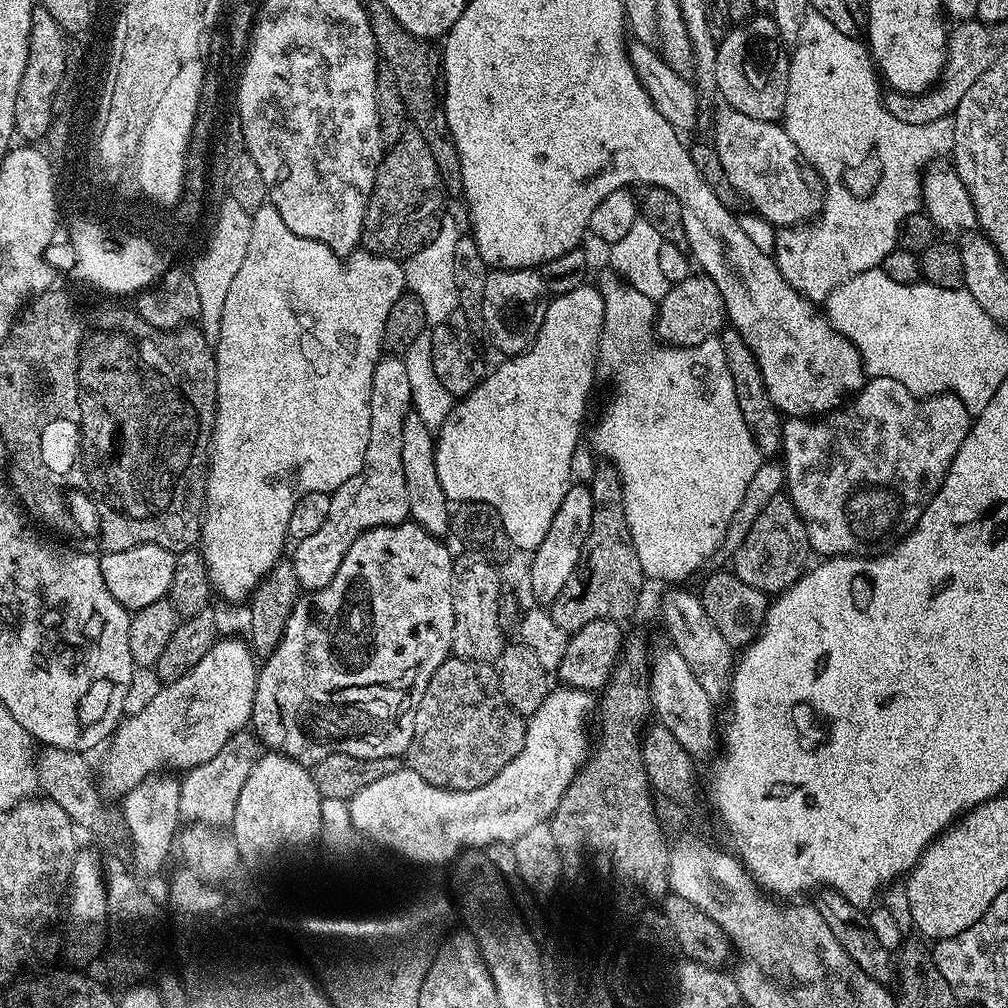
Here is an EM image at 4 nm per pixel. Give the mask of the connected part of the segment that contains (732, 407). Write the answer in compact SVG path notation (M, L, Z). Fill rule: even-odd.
M605 270L600 276L598 281L598 287L602 294L602 302L604 303L604 321L602 322L602 338L600 339L600 355L598 357L599 367L608 376L612 376L612 380L616 383L616 393L612 396L612 401L608 404L608 409L600 416L600 421L596 424L596 429L592 432L592 444L596 447L596 452L603 458L607 463L613 464L618 470L620 475L620 481L624 487L624 509L626 510L626 522L628 523L628 529L632 535L632 545L634 550L638 554L638 558L642 562L642 570L644 571L645 577L649 581L652 580L672 580L668 582L682 582L686 576L694 573L698 568L702 567L704 563L709 559L710 561L715 557L716 551L720 548L720 543L724 540L726 530L730 526L730 522L734 518L734 514L738 510L738 506L742 506L742 498L746 494L746 486L750 486L750 478L754 478L754 470L758 470L758 466L762 463L762 457L760 455L760 448L754 442L754 438L750 434L750 430L746 426L746 418L742 418L742 410L738 410L738 398L734 398L734 378L730 378L730 370L726 370L726 354L724 353L724 346L720 343L719 339L713 338L702 342L696 346L690 346L689 348L677 348L675 346L669 346L663 342L657 342L654 339L654 325L656 322L656 314L658 311L657 301L651 300L646 295L642 294L641 291L636 290L634 286L630 285L621 276L611 270Z

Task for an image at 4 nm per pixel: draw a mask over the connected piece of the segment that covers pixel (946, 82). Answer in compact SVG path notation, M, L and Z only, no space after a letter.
M975 18L957 23L956 28L949 31L947 58L940 79L925 93L893 92L885 95L884 101L891 119L906 122L907 125L925 125L926 122L945 119L955 113L958 102L967 90L977 82L997 60L1002 51L998 38L989 25Z

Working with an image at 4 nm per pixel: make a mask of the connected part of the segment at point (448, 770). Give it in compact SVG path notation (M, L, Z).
M449 655L442 666L434 670L434 678L426 682L426 694L422 694L422 702L418 702L406 764L426 778L426 782L439 788L474 790L486 786L486 782L490 782L506 762L518 758L518 750L522 750L522 742L526 742L527 729L525 717L516 712L500 693L500 673L492 664Z

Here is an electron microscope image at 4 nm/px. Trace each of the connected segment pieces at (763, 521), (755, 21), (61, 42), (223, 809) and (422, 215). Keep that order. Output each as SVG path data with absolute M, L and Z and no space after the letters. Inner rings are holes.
M781 494L770 498L762 514L754 518L750 534L746 534L742 546L738 546L731 557L730 568L746 586L754 586L754 590L762 590L765 594L779 594L804 575L808 556L810 549L804 519L796 512L792 499Z
M756 14L744 23L737 23L729 28L729 32L725 34L724 40L722 36L716 49L714 83L716 83L717 90L724 95L723 103L750 118L779 121L784 115L784 107L786 106L790 52L784 39L780 36L776 21L772 19L771 15Z
M33 7L26 70L22 70L22 82L14 102L14 132L19 139L20 136L24 139L21 141L40 142L47 137L52 124L52 100L59 84L65 81L69 59L69 37L64 29L50 18L50 10Z
M243 730L232 735L212 758L189 769L183 775L179 792L181 815L195 823L211 824L215 827L229 825L238 796L242 792L242 785L259 755L260 746L251 731Z
M413 126L405 127L398 142L387 145L386 151L380 157L380 165L364 215L363 251L373 252L379 256L407 258L422 250L422 246L432 241L432 236L440 225L440 217L445 211L444 198L446 199L445 184L425 139Z

